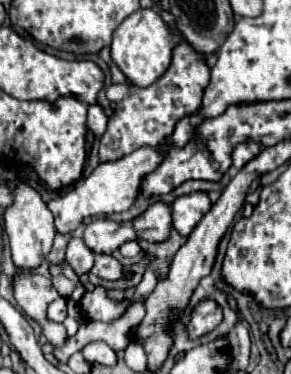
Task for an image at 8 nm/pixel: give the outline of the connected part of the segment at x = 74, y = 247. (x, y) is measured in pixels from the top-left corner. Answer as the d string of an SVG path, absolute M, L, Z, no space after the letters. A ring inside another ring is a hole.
M71 238L67 244L67 258L65 260L81 276L81 274L87 274L93 266L93 252L85 246L83 238Z

